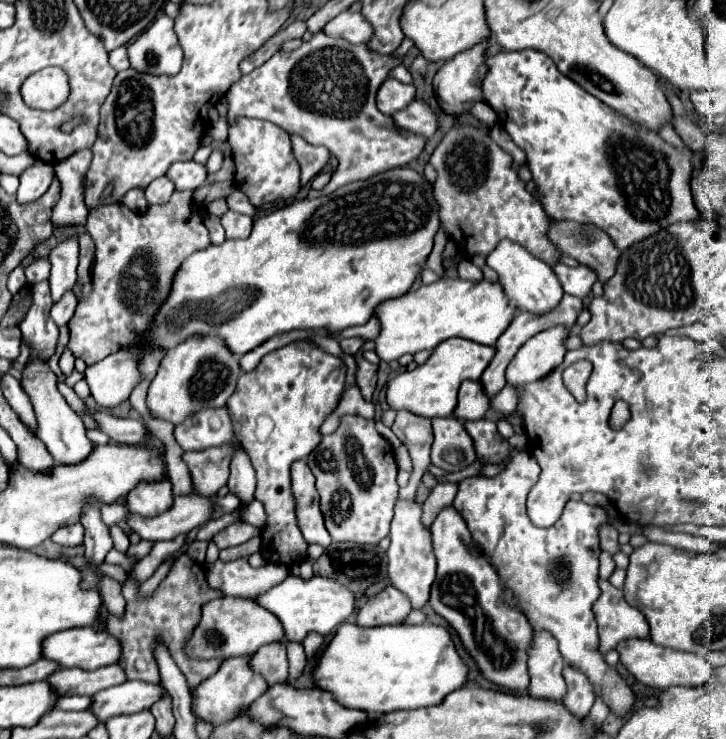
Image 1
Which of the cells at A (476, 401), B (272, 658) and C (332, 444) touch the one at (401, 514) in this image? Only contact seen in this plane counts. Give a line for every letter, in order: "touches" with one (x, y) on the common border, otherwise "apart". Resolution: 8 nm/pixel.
A: apart
B: apart
C: touches (391, 518)

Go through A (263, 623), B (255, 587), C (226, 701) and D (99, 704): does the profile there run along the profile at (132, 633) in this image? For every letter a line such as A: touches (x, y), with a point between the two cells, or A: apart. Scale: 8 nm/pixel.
A: touches (192, 633)
B: touches (207, 582)
C: touches (208, 675)
D: touches (143, 681)

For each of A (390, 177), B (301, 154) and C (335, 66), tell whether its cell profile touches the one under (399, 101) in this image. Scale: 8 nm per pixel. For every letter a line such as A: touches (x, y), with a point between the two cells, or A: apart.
A: apart
B: apart
C: touches (375, 99)

